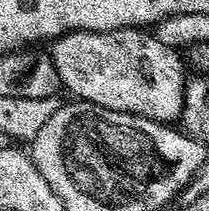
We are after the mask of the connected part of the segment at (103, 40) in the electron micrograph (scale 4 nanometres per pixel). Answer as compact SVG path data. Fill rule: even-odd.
M128 27L104 33L78 29L50 42L49 56L53 67L57 67L62 88L68 89L72 98L88 101L109 111L132 113L150 121L175 123L180 120L183 111L183 93L187 90L189 80L184 58L180 50L165 47L165 43L161 43L161 39L157 39L154 32L146 28Z

